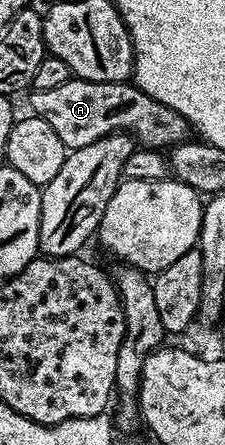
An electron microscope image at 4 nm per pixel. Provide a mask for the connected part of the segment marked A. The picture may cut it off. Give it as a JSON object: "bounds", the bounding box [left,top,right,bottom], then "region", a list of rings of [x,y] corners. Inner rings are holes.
{"bounds":[30,77,189,149],"region":[[[72,77],[57,89],[32,90],[30,95],[30,110],[53,128],[68,149],[93,145],[93,141],[116,133],[130,133],[136,144],[147,149],[170,149],[189,139],[189,121],[182,110],[158,103],[127,81],[98,83]]]}

